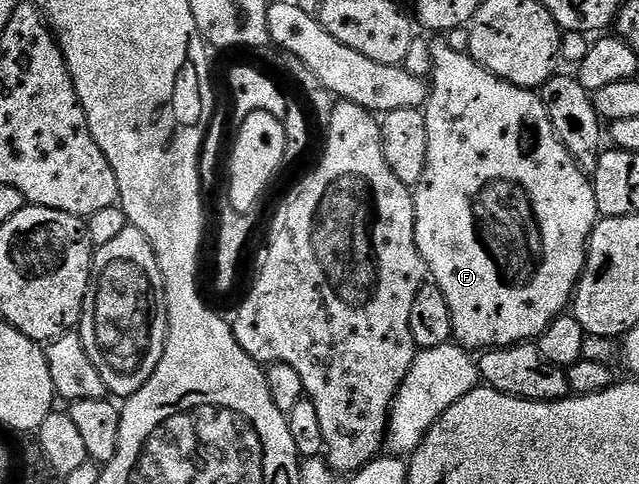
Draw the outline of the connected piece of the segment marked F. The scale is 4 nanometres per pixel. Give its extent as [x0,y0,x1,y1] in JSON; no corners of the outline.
[413,43,601,353]

